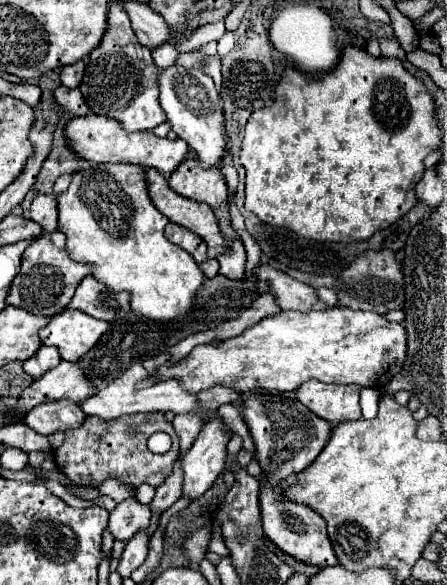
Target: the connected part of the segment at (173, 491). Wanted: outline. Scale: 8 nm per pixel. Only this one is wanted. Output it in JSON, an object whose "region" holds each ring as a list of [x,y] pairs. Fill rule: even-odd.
{"region":[[[180,458],[176,460],[176,466],[172,470],[172,474],[168,476],[168,482],[162,482],[156,488],[156,496],[150,504],[152,512],[162,514],[166,508],[170,508],[176,500],[180,498]]]}

